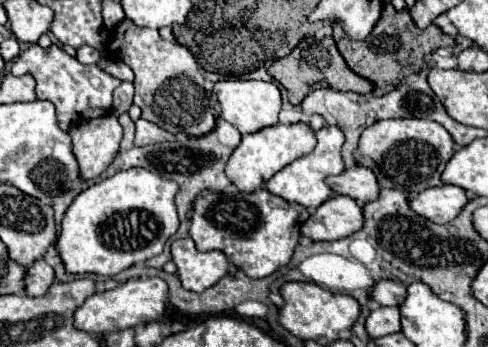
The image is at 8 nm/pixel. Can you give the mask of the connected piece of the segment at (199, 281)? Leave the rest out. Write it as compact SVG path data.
M191 237L179 239L171 245L171 255L177 265L177 275L185 289L201 293L213 287L223 275L229 275L231 263L221 251L197 251Z

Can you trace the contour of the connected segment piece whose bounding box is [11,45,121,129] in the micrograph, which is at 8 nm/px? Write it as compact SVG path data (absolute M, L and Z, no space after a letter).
M31 45L13 61L13 75L31 73L37 81L37 97L47 99L55 105L61 129L69 129L77 121L103 117L111 111L113 89L121 83L119 79L105 73L99 65L83 65L75 57L67 55L61 47L51 45L49 49L41 49L39 45Z

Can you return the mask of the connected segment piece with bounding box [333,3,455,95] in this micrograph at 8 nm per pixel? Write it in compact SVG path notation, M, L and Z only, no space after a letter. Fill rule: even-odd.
M389 3L385 5L379 23L375 25L375 29L371 31L371 35L365 41L353 41L351 37L347 37L347 33L337 23L333 25L333 37L335 37L335 43L337 43L343 59L351 67L351 71L355 71L357 75L375 83L375 91L373 91L375 95L385 95L387 91L393 91L405 77L419 73L425 63L427 53L437 51L439 47L455 45L455 39L445 35L435 23L431 23L423 31L413 23L409 11L399 13Z

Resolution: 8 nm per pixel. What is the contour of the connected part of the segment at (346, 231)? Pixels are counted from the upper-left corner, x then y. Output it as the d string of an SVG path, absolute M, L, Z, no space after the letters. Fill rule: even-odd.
M333 195L311 213L301 227L301 235L313 241L337 241L353 235L359 227L363 227L361 205L351 197Z

